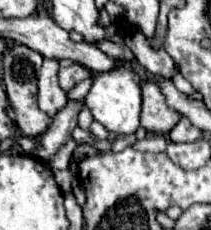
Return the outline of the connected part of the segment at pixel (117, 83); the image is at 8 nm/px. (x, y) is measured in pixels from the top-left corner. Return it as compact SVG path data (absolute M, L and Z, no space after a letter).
M118 64L112 72L102 72L94 76L92 88L86 96L86 108L92 112L94 120L100 122L108 132L116 134L134 134L140 128L140 76L126 64Z

